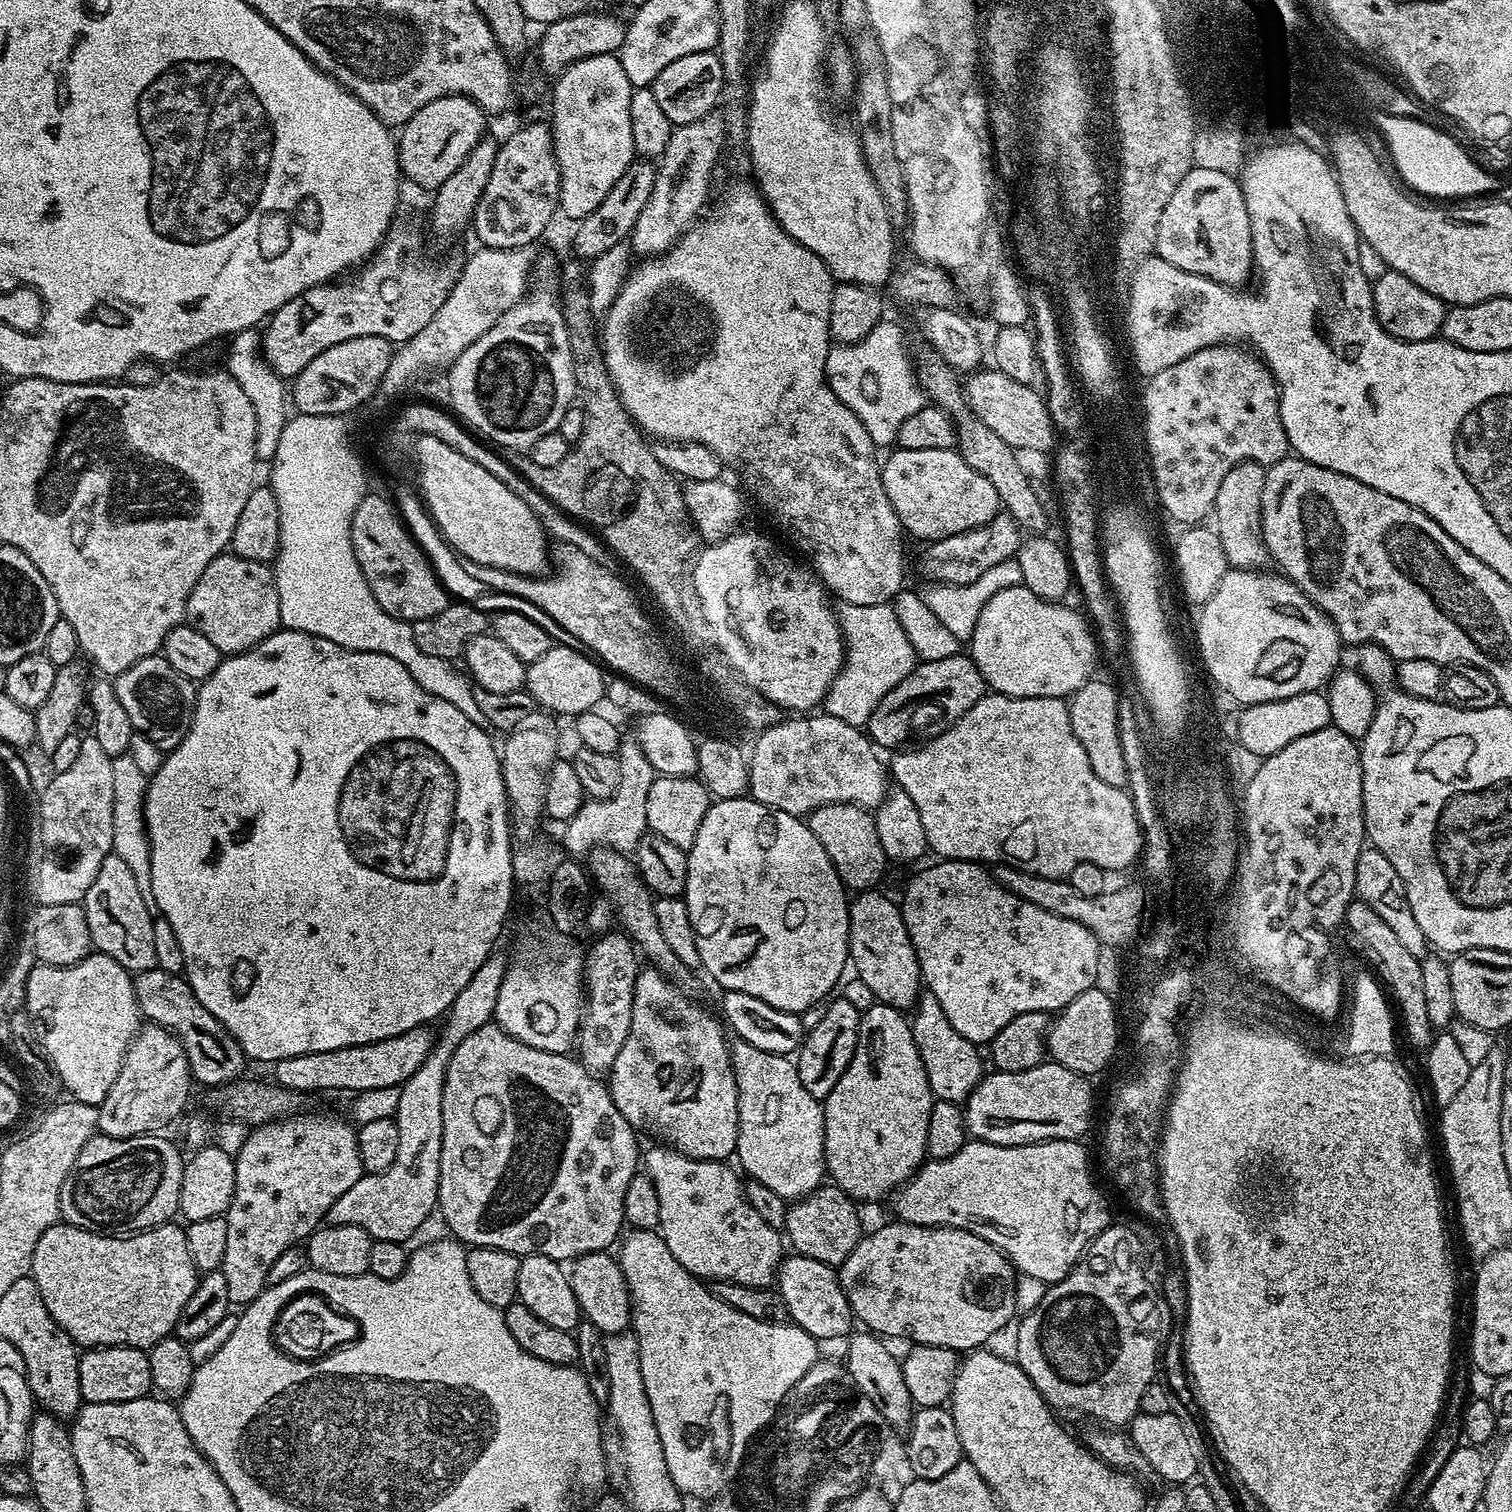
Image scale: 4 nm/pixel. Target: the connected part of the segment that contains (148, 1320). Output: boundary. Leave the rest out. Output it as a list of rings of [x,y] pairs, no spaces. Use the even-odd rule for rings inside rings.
[[[57,1222],[38,1238],[30,1275],[54,1322],[58,1322],[81,1349],[130,1346],[147,1350],[164,1336],[173,1335],[178,1318],[196,1289],[198,1269],[190,1258],[184,1228],[176,1222],[128,1235],[101,1234],[67,1222]]]

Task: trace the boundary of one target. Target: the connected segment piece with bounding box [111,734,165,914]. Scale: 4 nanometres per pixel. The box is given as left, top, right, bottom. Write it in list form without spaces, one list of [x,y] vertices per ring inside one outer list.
[[[134,734],[130,738],[127,753],[115,756],[112,759],[113,767],[113,797],[114,797],[114,842],[112,843],[113,855],[121,858],[134,873],[137,879],[138,890],[141,891],[146,908],[153,914],[157,913],[157,902],[154,900],[153,887],[150,883],[150,858],[148,833],[144,826],[144,794],[147,781],[162,764],[165,753],[161,752],[150,738]]]

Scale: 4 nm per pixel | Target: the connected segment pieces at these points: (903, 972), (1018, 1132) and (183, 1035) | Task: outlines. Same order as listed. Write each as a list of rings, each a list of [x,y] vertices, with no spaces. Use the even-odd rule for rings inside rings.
[[[864,890],[857,896],[860,897],[857,900],[855,897],[848,906],[848,955],[851,967],[856,967],[855,975],[870,986],[879,1003],[901,1010],[911,1009],[922,995],[922,981],[901,905],[883,896],[880,890]]]
[[[1041,1062],[1030,1070],[1017,1072],[989,1071],[963,1101],[964,1127],[969,1137],[998,1146],[1041,1144],[1043,1140],[1080,1140],[1092,1120],[1092,1088],[1087,1079],[1055,1062]]]
[[[157,966],[145,972],[135,973],[132,976],[132,985],[141,1017],[168,1032],[173,1032],[180,1039],[193,1081],[197,1085],[224,1085],[245,1075],[244,1051],[240,1049],[235,1038],[225,1030],[222,1022],[218,1022],[218,1018],[214,1018],[214,1014],[210,1014],[210,1010],[206,1010],[202,1002],[198,1002],[192,987],[183,975],[167,972]]]

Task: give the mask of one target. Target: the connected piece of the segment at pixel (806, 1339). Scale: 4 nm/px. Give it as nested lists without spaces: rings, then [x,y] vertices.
[[[638,1228],[629,1231],[629,1236],[623,1237],[619,1245],[618,1259],[620,1269],[626,1278],[628,1293],[632,1299],[632,1323],[631,1331],[637,1340],[638,1350],[641,1354],[642,1382],[645,1384],[646,1397],[650,1402],[650,1414],[654,1414],[654,1426],[658,1426],[658,1438],[662,1442],[662,1454],[666,1454],[666,1470],[674,1482],[676,1489],[685,1497],[697,1496],[700,1502],[707,1502],[714,1496],[721,1495],[722,1490],[728,1484],[728,1480],[735,1481],[738,1476],[738,1466],[743,1464],[746,1455],[746,1449],[753,1443],[755,1437],[769,1425],[768,1416],[776,1412],[776,1407],[783,1405],[783,1398],[787,1392],[797,1387],[803,1381],[804,1375],[816,1364],[818,1359],[818,1342],[806,1330],[802,1330],[797,1324],[791,1322],[773,1322],[771,1320],[759,1320],[744,1314],[741,1310],[736,1310],[726,1302],[719,1300],[701,1277],[693,1276],[670,1254],[670,1246],[666,1246],[664,1237],[659,1231],[649,1230],[647,1228]]]

